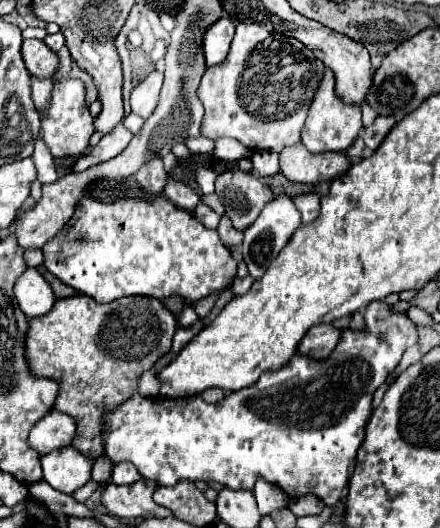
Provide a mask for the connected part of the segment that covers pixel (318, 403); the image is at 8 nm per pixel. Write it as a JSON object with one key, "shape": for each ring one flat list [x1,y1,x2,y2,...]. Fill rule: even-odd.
{"shape":[[376,300,372,304,366,306,364,310,364,330,350,330,350,328,344,328,342,330,342,336,338,340,338,346,334,348,334,352,324,358,324,360,314,360,310,356,302,356,302,354,296,354,286,366,282,366,280,370,270,370,270,372,264,372,260,376,260,380,248,388,242,388,238,392,230,392,224,400,220,400,218,404,208,404,202,400,202,396,190,396,190,398,144,398,144,396,132,396,130,400,126,400,120,408,116,408,114,412,108,414,108,422,104,426,104,444,106,444,106,454,112,458,114,464,126,460,126,462,132,462,136,466,136,470,140,472,142,478,146,480,154,480,158,486,174,486,178,480,186,478,186,480,216,480,220,482,222,486,228,486,232,490,252,490,254,488,254,482,258,476,266,478,268,482,280,486,290,498,300,498,300,496,306,496,306,494,314,494,316,498,320,498,326,506,334,506,346,486,348,486,348,478,354,470,354,464,356,464,356,452,362,444,362,438,364,438,364,430,366,430,366,422,368,422,368,416,372,412,372,396,376,392,378,386,384,384,386,376,390,372,394,372,394,368,398,366,402,354,406,348,414,346,418,342,418,330,416,330,416,324,406,316,406,312,392,312,390,306,384,302,384,300]]}

